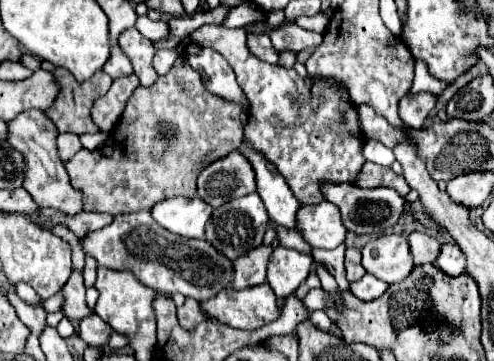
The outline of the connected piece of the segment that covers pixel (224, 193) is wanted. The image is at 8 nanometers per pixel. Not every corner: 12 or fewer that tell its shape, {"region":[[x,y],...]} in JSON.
{"region":[[238,151],[208,163],[198,197],[212,207],[256,191]]}

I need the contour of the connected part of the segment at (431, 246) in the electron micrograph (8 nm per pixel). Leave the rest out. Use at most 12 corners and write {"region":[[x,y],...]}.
{"region":[[410,233],[410,253],[416,265],[432,263],[440,243],[426,233]]}

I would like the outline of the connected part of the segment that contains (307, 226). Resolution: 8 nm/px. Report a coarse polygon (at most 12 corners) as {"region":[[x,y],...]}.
{"region":[[300,205],[296,231],[316,249],[346,237],[338,207]]}

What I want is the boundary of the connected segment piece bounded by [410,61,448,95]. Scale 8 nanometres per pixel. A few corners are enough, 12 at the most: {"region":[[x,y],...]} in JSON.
{"region":[[416,61],[410,93],[432,91],[440,95],[448,81],[436,79],[426,61]]}

